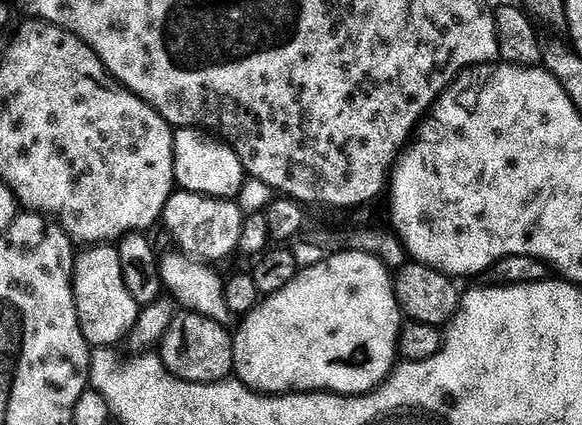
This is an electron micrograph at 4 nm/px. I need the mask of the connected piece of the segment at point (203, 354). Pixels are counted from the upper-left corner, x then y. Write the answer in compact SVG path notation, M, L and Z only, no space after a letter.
M183 311L175 315L166 331L166 341L161 345L163 348L160 348L160 355L173 376L197 384L218 384L221 380L231 379L234 371L234 338L231 329L226 327L225 323L195 312Z

